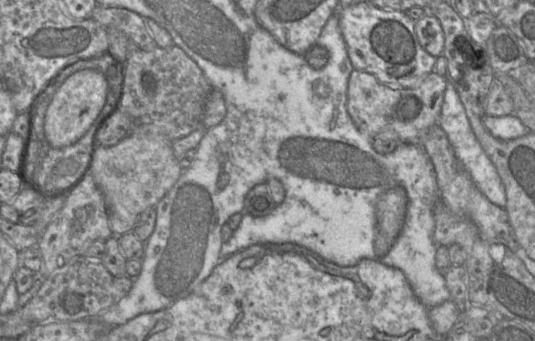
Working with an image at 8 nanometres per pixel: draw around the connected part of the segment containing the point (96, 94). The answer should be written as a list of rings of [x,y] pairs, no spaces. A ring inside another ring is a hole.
[[[102,68],[81,69],[68,77],[54,94],[44,121],[44,137],[52,148],[63,148],[77,142],[91,127],[105,105],[107,80]]]

